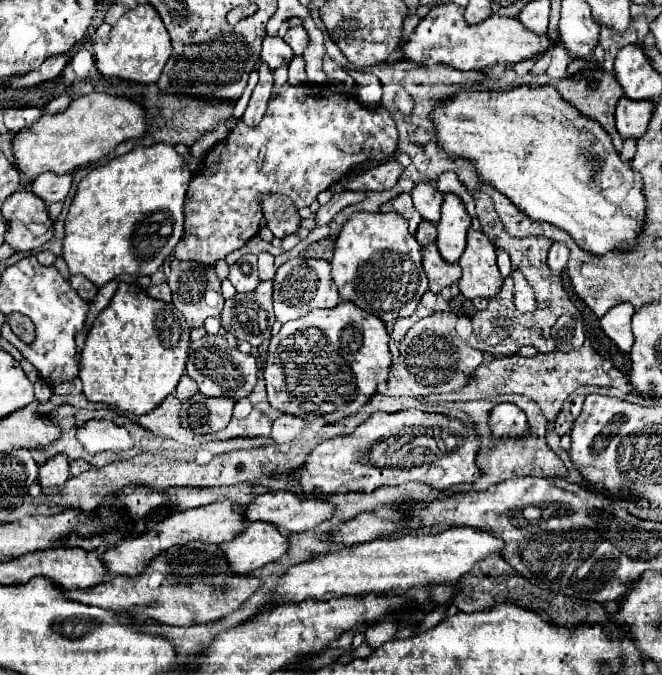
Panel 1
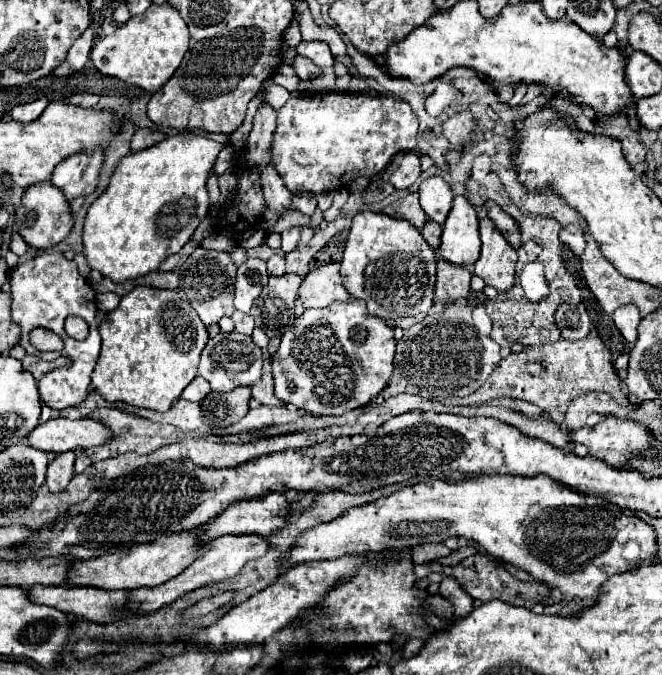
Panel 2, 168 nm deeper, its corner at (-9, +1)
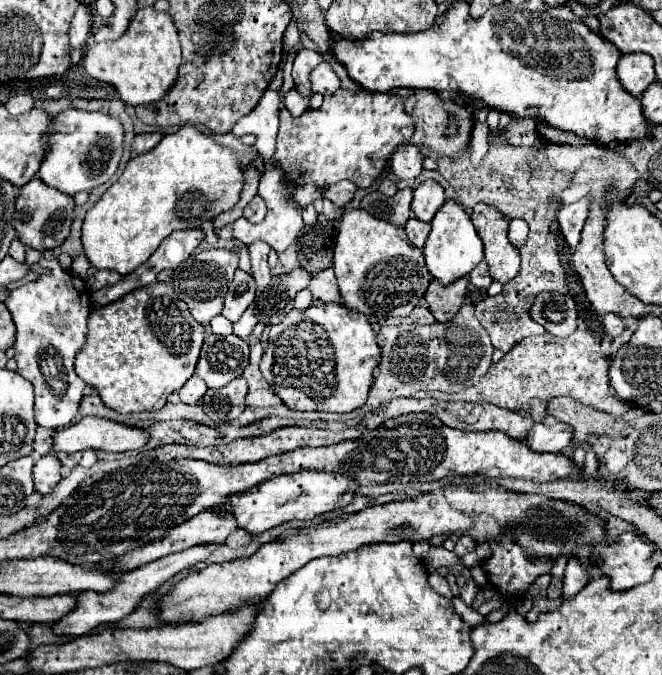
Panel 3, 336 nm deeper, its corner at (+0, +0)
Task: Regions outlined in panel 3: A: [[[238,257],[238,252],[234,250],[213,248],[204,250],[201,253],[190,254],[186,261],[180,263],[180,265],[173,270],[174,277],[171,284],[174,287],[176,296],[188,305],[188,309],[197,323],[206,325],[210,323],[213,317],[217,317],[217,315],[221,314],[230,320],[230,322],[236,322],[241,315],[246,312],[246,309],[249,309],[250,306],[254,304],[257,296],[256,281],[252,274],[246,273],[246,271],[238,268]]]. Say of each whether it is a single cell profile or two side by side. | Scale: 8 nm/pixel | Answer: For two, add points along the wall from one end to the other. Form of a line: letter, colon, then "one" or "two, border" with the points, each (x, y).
A: two, border (237, 267), (224, 292), (222, 313)

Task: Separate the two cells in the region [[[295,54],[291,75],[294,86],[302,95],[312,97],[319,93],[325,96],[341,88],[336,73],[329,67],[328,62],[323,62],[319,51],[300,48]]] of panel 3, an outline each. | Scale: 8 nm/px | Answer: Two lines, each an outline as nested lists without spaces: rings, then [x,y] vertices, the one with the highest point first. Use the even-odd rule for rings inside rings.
[[[300,48],[295,53],[294,65],[292,67],[292,78],[294,86],[302,95],[312,97],[313,91],[311,90],[309,74],[313,71],[319,63],[323,62],[323,56],[319,51],[312,49]]]
[[[328,62],[319,63],[309,74],[309,80],[313,94],[330,95],[341,88],[341,83]]]

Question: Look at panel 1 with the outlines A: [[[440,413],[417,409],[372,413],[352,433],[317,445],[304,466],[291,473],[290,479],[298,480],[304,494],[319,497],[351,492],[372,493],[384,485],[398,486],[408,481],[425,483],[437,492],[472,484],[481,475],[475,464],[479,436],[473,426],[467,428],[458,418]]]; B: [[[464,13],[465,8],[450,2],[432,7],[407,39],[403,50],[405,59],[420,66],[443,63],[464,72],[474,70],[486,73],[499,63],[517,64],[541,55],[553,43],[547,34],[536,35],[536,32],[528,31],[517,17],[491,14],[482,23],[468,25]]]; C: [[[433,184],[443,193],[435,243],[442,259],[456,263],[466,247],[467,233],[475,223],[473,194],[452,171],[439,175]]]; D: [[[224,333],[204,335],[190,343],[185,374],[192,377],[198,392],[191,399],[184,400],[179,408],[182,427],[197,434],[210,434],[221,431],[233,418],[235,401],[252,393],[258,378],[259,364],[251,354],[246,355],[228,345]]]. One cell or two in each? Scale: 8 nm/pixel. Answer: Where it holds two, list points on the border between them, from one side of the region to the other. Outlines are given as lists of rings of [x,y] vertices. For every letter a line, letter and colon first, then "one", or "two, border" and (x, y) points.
A: one
B: one
C: two, border (443, 194), (445, 192), (454, 192), (461, 199), (467, 212), (473, 218)
D: two, border (198, 392), (210, 397), (224, 396), (234, 401)

